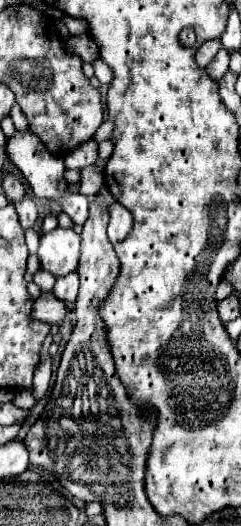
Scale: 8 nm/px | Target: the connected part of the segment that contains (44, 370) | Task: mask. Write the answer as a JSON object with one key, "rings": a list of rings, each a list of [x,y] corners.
{"rings":[[[48,334],[40,351],[40,364],[38,364],[36,372],[34,372],[34,388],[32,388],[32,392],[34,392],[36,402],[48,392],[48,382],[50,382],[50,376],[52,376],[52,362],[50,362],[48,350],[52,343],[52,335]]]}

